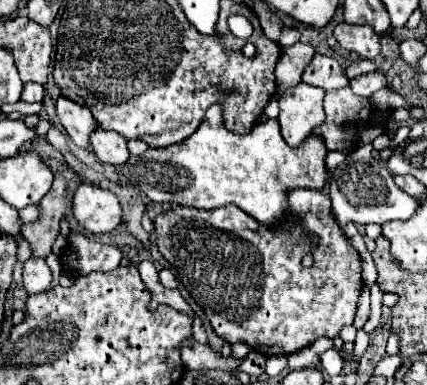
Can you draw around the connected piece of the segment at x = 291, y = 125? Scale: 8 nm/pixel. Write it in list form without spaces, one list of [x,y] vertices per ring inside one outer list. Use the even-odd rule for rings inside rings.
[[[299,83],[281,93],[281,111],[277,121],[281,123],[281,135],[287,145],[297,147],[307,135],[311,135],[311,129],[315,129],[315,125],[323,123],[323,97],[323,89],[305,83]]]

